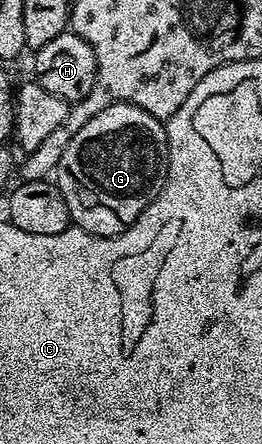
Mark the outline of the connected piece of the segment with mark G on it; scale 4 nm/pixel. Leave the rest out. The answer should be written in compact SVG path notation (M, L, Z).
M124 102L99 110L99 114L67 142L67 150L63 150L63 158L55 169L55 183L67 202L70 221L93 236L119 236L127 231L139 214L153 204L168 177L169 147L164 123L147 114L147 110Z

